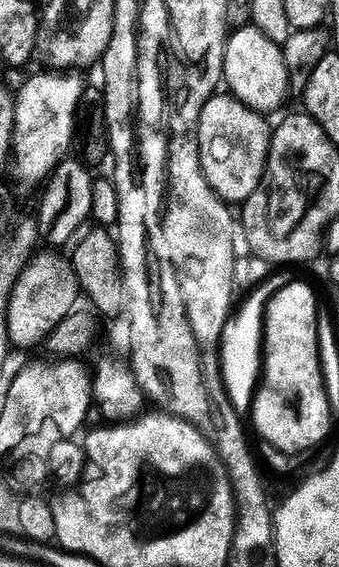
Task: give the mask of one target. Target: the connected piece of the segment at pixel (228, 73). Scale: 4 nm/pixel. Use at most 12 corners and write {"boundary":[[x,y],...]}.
{"boundary":[[258,27],[227,35],[227,89],[252,110],[290,94],[284,51]]}

